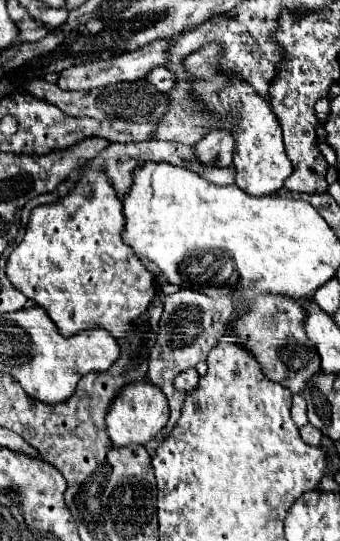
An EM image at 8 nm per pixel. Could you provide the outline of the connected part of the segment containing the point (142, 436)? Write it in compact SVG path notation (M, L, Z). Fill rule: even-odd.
M147 379L135 381L133 385L125 385L105 415L107 435L109 435L111 443L119 445L119 447L125 447L131 443L147 445L167 425L167 421L169 421L167 397L157 385L151 385Z

